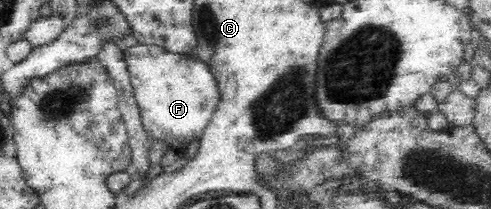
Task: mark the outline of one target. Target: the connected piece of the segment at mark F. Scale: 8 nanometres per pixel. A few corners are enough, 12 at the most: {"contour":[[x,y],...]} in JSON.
{"contour":[[124,48],[143,125],[182,151],[221,100],[208,62]]}

